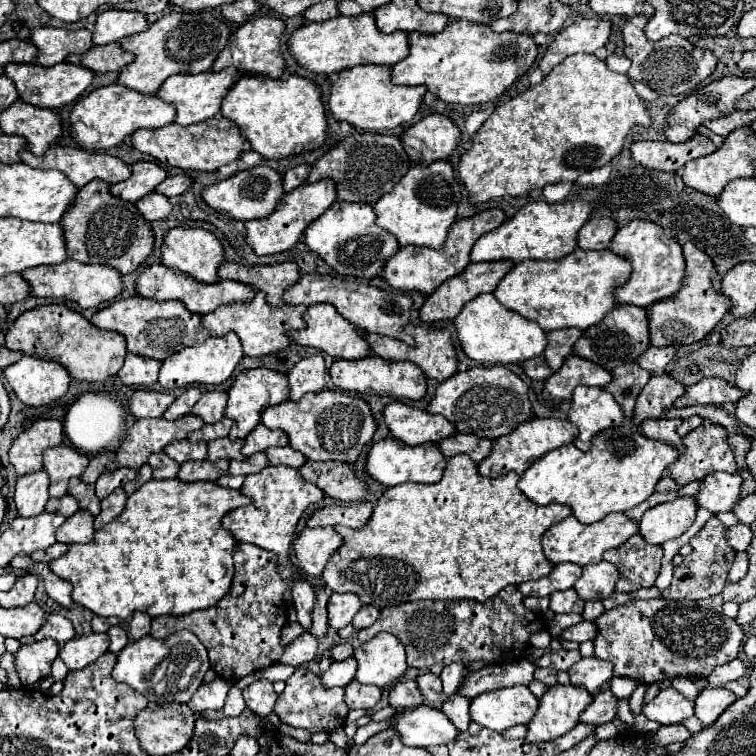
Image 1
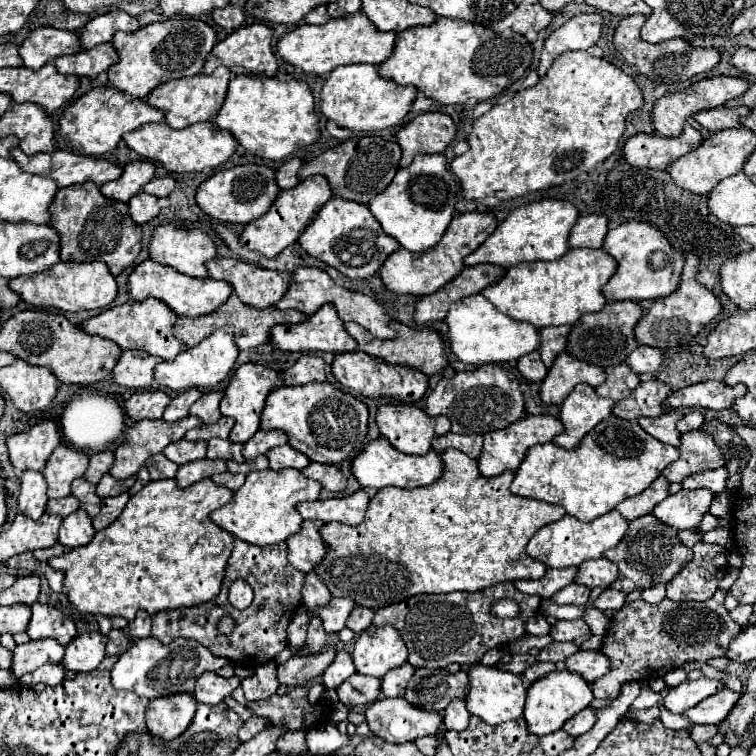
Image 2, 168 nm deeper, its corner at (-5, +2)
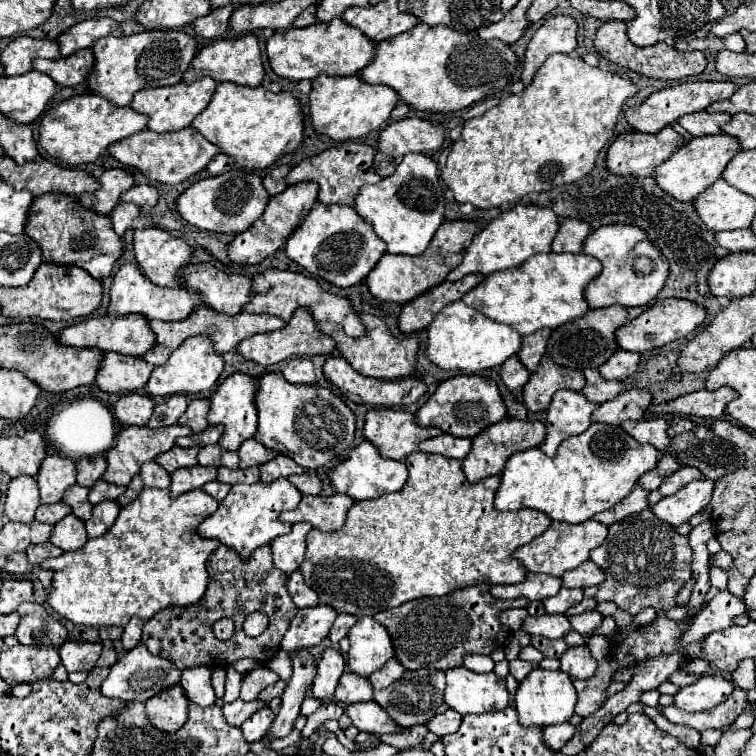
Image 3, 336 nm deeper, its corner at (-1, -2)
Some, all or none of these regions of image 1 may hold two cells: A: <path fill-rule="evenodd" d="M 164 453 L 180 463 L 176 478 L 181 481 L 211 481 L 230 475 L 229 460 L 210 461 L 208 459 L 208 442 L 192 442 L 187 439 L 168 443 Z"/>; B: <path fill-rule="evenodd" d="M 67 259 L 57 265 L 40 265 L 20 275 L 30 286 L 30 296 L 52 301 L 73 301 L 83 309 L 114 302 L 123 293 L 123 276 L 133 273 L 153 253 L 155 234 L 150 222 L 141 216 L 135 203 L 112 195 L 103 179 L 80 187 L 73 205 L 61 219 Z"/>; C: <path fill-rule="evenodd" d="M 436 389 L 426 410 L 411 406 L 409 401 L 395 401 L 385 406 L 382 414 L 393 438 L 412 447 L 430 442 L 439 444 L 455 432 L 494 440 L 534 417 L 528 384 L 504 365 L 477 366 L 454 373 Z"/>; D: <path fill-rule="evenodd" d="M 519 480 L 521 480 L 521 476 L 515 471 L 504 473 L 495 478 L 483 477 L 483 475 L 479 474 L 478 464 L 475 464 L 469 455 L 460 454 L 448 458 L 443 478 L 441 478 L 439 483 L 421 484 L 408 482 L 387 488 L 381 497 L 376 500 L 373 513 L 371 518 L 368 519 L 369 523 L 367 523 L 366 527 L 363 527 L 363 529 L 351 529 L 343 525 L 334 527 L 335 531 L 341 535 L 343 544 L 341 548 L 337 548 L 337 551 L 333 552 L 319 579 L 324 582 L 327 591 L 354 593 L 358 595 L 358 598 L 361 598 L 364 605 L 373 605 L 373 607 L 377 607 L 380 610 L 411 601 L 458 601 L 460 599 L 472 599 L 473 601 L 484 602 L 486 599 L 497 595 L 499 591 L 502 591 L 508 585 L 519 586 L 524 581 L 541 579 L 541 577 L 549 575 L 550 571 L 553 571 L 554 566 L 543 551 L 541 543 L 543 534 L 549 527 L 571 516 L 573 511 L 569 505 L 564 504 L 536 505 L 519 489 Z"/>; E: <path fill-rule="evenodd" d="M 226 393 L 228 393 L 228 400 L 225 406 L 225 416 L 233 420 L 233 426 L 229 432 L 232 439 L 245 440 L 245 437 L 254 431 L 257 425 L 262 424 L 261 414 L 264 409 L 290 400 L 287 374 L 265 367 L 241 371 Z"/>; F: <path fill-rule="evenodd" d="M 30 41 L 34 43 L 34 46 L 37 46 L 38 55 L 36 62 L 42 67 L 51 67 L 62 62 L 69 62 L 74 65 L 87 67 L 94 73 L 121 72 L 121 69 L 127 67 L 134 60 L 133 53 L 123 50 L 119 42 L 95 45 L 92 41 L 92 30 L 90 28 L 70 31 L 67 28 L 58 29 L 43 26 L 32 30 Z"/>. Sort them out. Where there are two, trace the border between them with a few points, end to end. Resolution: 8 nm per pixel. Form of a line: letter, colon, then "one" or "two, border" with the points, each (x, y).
A: two, border (207, 458), (203, 460), (187, 460), (180, 464)
B: two, border (67, 258), (73, 258), (79, 262), (106, 264), (112, 266), (123, 275)
C: two, border (426, 410), (442, 414), (454, 426), (456, 431)
D: one
E: one
F: two, border (94, 44), (84, 52), (70, 53), (66, 57), (66, 61)

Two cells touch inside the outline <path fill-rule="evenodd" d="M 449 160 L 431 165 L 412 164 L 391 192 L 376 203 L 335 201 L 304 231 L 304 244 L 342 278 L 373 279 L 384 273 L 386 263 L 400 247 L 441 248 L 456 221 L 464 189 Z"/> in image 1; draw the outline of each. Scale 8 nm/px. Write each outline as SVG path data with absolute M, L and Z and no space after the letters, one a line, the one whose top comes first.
M449 160L435 161L427 166L412 164L391 192L373 204L376 225L392 234L400 247L443 247L464 196L463 185L451 165Z
M335 201L323 215L304 231L304 244L330 265L342 278L373 279L384 273L386 263L400 248L388 231L376 225L373 206L365 203Z

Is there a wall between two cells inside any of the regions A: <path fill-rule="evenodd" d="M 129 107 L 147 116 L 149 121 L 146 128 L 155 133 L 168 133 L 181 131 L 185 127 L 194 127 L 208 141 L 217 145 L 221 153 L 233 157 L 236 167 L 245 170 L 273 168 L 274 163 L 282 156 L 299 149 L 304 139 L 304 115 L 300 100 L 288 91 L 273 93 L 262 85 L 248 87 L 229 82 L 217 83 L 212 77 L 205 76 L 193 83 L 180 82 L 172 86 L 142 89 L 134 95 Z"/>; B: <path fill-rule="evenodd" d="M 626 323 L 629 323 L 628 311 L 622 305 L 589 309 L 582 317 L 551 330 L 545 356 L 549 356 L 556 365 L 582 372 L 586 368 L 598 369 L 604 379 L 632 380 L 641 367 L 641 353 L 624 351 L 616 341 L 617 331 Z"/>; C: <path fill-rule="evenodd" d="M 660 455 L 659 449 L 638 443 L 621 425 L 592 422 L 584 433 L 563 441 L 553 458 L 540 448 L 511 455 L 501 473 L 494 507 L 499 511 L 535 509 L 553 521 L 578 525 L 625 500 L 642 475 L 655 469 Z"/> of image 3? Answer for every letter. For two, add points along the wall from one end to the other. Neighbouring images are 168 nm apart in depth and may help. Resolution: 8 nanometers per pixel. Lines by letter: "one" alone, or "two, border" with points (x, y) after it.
A: two, border (218, 83), (207, 107), (190, 123), (191, 125)
B: two, border (620, 349), (604, 364), (600, 364), (596, 368)
C: one

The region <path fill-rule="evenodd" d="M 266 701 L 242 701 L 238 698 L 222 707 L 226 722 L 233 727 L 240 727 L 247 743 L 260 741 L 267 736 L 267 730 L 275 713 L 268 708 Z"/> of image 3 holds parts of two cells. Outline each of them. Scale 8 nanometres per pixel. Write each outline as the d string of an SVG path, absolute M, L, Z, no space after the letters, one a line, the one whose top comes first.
M238 698L236 701L231 703L225 703L222 707L224 718L226 722L233 727L240 727L244 721L249 720L249 717L252 717L254 713L260 711L260 709L266 709L269 707L269 703L266 701L242 701Z
M260 709L257 713L254 713L249 720L244 721L240 726L244 739L247 743L254 743L254 741L260 741L267 736L267 730L274 719L275 713L272 709Z

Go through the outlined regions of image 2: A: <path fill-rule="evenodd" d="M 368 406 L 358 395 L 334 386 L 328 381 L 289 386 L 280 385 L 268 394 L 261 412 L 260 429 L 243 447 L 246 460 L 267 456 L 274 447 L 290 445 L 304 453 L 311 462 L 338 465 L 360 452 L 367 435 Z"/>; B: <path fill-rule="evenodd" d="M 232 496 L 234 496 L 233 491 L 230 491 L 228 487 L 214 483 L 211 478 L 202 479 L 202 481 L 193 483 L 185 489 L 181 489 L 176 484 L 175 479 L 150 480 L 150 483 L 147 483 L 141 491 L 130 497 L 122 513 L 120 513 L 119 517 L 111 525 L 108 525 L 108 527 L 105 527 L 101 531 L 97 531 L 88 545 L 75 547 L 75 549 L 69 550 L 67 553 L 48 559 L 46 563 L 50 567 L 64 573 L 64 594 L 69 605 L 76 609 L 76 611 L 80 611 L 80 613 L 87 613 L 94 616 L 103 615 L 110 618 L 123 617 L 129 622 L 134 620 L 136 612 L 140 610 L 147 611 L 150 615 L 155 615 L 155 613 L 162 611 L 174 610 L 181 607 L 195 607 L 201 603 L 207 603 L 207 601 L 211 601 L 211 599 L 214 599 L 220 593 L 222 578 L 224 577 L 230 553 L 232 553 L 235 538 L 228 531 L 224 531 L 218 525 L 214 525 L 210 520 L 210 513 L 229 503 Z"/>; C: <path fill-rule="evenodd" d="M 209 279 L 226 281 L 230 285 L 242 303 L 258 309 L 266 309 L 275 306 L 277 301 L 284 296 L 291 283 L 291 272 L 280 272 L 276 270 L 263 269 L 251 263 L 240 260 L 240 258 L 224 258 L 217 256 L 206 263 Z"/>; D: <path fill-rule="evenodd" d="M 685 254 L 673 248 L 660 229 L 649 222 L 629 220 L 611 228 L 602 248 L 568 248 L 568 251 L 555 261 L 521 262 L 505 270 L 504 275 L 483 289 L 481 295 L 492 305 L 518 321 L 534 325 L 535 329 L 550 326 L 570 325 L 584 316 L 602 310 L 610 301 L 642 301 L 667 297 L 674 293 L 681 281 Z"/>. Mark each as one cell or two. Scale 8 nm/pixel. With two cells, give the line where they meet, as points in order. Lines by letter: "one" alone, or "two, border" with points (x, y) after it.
A: two, border (260, 429), (282, 431), (287, 437), (288, 443)
B: one
C: one
D: two, border (600, 248), (603, 248), (616, 264), (615, 271), (600, 290), (607, 301)

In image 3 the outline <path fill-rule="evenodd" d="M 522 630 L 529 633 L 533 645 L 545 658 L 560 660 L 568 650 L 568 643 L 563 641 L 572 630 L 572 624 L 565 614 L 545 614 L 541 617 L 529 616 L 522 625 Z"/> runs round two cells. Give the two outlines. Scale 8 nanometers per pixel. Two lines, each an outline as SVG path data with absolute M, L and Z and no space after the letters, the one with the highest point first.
M565 614L526 617L522 630L531 636L545 637L546 640L563 640L565 635L573 631L572 624Z
M532 636L531 645L533 645L545 658L560 660L562 654L568 650L568 643L563 640L546 640L545 637Z

